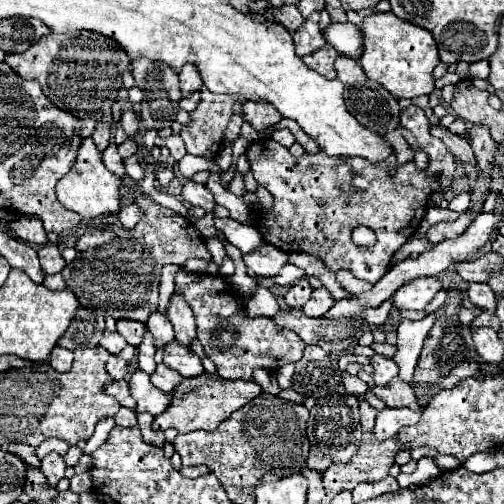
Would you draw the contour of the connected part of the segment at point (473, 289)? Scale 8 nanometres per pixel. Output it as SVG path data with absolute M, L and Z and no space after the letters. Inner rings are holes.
M469 284L467 294L469 294L469 300L471 300L471 304L473 304L475 308L479 308L481 312L495 314L497 300L495 300L495 294L493 294L493 290L489 288L489 284Z

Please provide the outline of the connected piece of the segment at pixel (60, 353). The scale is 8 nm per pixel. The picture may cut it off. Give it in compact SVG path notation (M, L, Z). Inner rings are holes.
M55 348L51 352L51 360L49 364L57 370L57 372L69 372L71 370L71 364L73 364L73 350L67 350L67 348Z

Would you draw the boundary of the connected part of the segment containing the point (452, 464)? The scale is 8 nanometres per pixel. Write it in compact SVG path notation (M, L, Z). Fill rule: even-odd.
M438 455L436 457L431 458L433 458L435 462L437 462L437 465L442 470L451 471L461 466L461 463L453 456Z

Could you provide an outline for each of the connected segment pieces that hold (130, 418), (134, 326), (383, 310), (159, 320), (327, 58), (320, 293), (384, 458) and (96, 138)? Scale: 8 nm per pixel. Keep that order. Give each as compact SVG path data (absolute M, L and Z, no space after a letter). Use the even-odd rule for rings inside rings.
M119 408L119 412L115 414L115 422L121 424L121 426L135 426L135 410L129 410L129 408Z
M117 320L117 332L131 346L139 346L141 344L141 338L145 334L145 324L143 322L135 322L135 320Z
M385 300L385 302L383 302L379 308L367 310L367 312L365 312L365 320L367 320L369 324L381 326L381 324L387 320L387 316L389 316L389 310L391 310L391 300Z
M155 312L155 314L149 316L149 320L147 320L147 330L151 332L151 336L153 336L153 340L155 340L155 348L165 348L169 342L175 340L171 322L169 322L165 316L161 316L159 312Z
M325 44L321 50L305 56L303 62L309 64L309 68L315 70L315 72L319 72L321 76L333 80L337 76L337 72L335 72L335 58L337 58L337 52L333 50L333 46Z
M321 288L321 290L313 290L309 302L303 306L303 312L305 312L307 316L315 316L315 318L319 318L321 314L325 314L325 312L333 306L333 302L335 302L335 300L331 298L331 294L329 294L325 288Z
M363 396L359 398L359 408L361 408L361 422L363 422L363 442L361 442L357 454L351 458L349 464L331 464L323 472L323 486L325 486L325 492L329 496L333 496L333 494L337 494L341 490L353 490L359 482L377 482L377 480L389 476L389 468L395 464L395 454L401 450L399 438L379 442L373 436L373 422L375 422L377 410L371 408Z
M101 122L95 132L93 132L93 142L97 146L99 152L103 152L107 146L109 146L109 140L111 140L111 122Z

